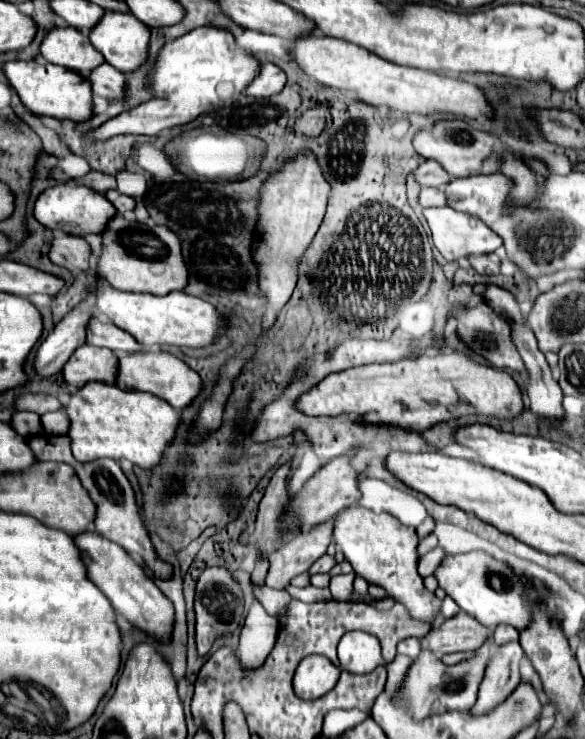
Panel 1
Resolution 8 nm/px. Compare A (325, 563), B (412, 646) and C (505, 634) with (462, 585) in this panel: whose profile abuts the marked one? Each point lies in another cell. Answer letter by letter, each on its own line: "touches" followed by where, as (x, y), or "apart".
A: apart
B: apart
C: touches (507, 624)

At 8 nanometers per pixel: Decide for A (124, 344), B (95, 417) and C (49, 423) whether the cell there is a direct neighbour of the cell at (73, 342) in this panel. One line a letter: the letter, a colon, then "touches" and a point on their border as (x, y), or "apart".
A: touches (85, 327)
B: apart
C: apart

